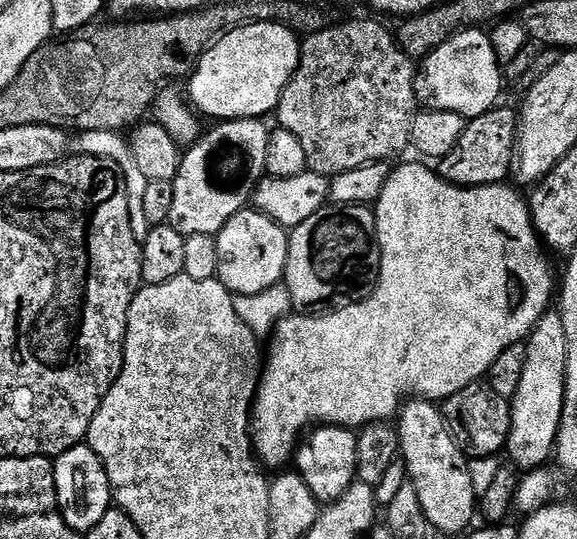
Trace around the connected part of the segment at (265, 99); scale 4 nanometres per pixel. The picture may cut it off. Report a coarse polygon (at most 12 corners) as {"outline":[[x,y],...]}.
{"outline":[[286,24],[201,55],[187,100],[213,122],[276,113],[301,57]]}

